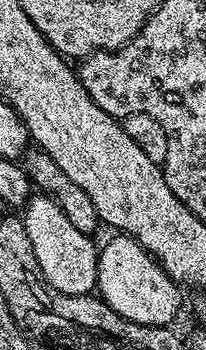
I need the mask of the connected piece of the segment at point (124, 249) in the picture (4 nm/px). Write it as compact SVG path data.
M112 235L112 238L105 245L102 245L98 253L96 289L100 300L108 304L118 315L122 315L122 319L126 319L130 323L168 327L173 324L172 320L180 313L181 286L172 281L168 272L132 237Z

